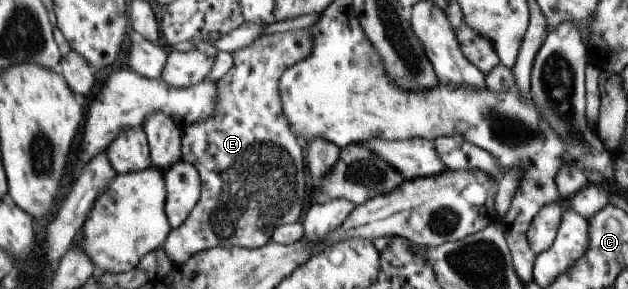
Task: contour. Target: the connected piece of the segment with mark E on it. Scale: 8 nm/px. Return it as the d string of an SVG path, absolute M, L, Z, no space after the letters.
M292 29L281 33L266 34L256 38L250 46L232 52L232 54L230 54L230 56L232 56L232 66L230 66L230 70L228 70L222 78L218 78L218 80L214 81L214 86L216 86L216 106L214 106L214 112L212 112L206 120L194 122L194 124L186 126L182 131L181 146L183 148L183 154L181 158L194 166L200 177L201 188L199 194L200 198L196 201L194 208L192 208L188 216L184 219L184 222L182 222L178 228L170 229L170 232L168 232L164 240L163 248L165 254L173 265L184 264L190 256L215 246L240 246L247 249L260 248L271 240L270 236L274 228L286 223L294 223L301 217L302 206L304 206L304 202L306 202L306 187L308 185L305 182L306 167L304 166L304 160L302 160L302 144L291 132L288 122L286 122L286 118L284 118L284 114L282 114L282 106L280 106L278 94L278 81L280 80L280 76L282 76L283 70L292 66L295 62L310 56L310 48L312 48L311 34L312 33L308 32L306 29Z

